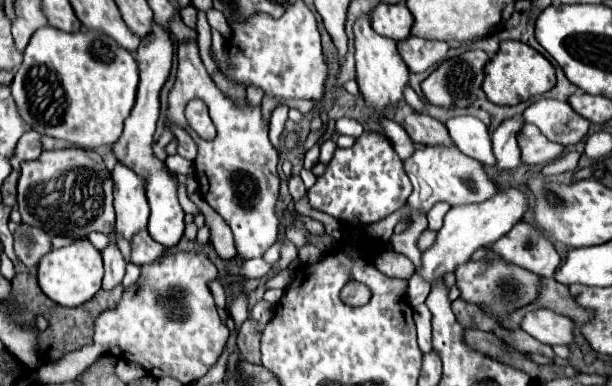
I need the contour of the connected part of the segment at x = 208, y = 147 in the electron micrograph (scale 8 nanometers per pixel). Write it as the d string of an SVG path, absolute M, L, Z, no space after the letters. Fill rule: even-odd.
M197 42L179 44L177 58L179 68L175 86L169 92L167 120L175 120L197 142L199 154L193 162L193 168L199 182L199 192L207 200L207 204L229 224L235 238L237 254L245 260L263 256L265 250L275 244L279 234L279 154L267 138L269 124L263 120L261 106L251 106L249 102L237 104L233 98L225 96L217 88L201 62ZM193 98L201 98L209 106L211 120L217 128L217 136L213 140L199 138L199 134L185 120L185 106Z

